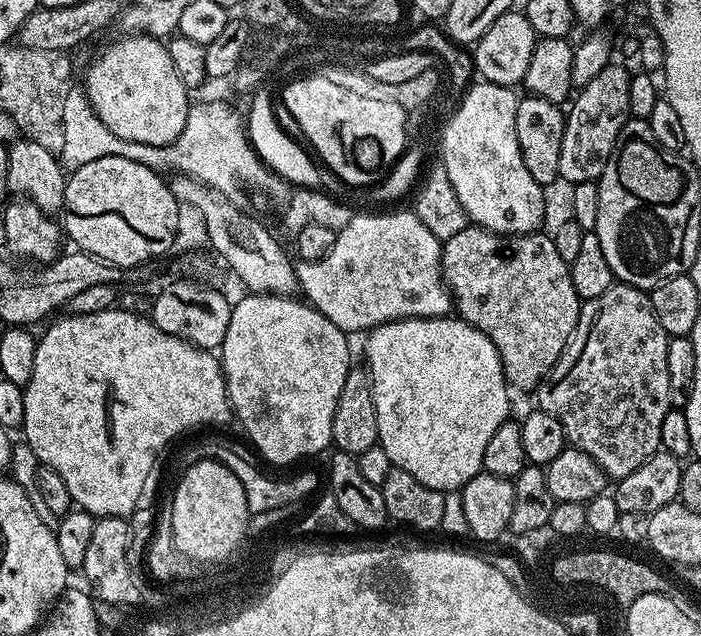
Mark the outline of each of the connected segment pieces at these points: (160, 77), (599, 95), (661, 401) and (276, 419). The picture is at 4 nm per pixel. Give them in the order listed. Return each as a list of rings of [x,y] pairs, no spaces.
[[[131,34],[119,38],[121,40],[114,41],[93,58],[82,89],[98,118],[118,138],[166,147],[186,126],[189,89],[184,87],[182,78],[178,78],[178,70],[174,70],[174,62],[170,62],[168,45],[163,39]]]
[[[609,62],[597,76],[586,82],[586,86],[575,93],[571,101],[564,121],[564,133],[562,134],[562,158],[558,158],[559,179],[569,180],[569,185],[575,186],[582,182],[599,181],[602,170],[606,170],[606,162],[612,157],[616,149],[616,139],[622,130],[622,126],[630,119],[630,82],[632,76],[622,65],[617,62]]]
[[[613,283],[606,294],[583,301],[578,322],[548,376],[535,389],[539,411],[554,414],[562,422],[565,441],[571,447],[590,454],[605,476],[619,482],[626,474],[638,470],[656,452],[661,451],[662,418],[672,407],[670,373],[666,371],[666,346],[669,335],[652,309],[652,297],[643,288]]]
[[[258,292],[247,294],[242,302],[232,306],[230,326],[226,326],[226,338],[218,349],[228,387],[228,401],[232,404],[235,419],[240,419],[253,446],[270,463],[292,464],[330,448],[338,394],[342,394],[346,374],[354,366],[348,340],[349,333],[334,326],[326,314],[295,295],[273,296],[270,292]]]

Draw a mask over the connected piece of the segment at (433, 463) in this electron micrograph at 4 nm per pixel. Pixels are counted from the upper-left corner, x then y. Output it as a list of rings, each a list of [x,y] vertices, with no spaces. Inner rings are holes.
[[[455,315],[439,316],[438,318],[426,318],[425,320],[395,320],[389,324],[383,324],[372,329],[367,333],[368,340],[368,364],[366,371],[372,379],[372,393],[374,394],[374,410],[378,418],[378,434],[380,435],[378,447],[386,450],[393,468],[406,470],[411,477],[416,478],[424,487],[433,487],[442,493],[459,492],[480,473],[484,467],[484,455],[486,454],[486,445],[494,435],[494,430],[502,426],[504,420],[509,419],[508,412],[508,392],[510,385],[508,379],[504,377],[502,370],[502,358],[498,350],[494,350],[494,342],[482,334],[474,326],[470,326],[465,320],[457,318]]]

